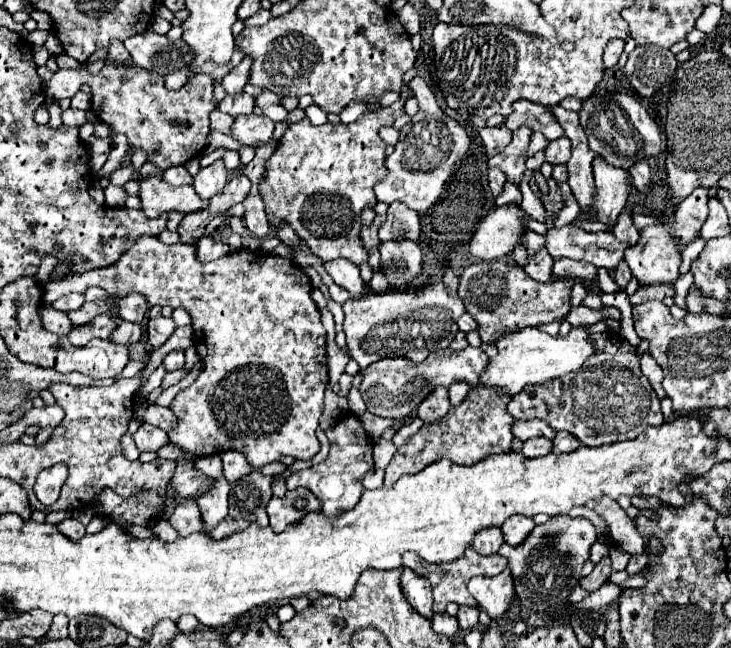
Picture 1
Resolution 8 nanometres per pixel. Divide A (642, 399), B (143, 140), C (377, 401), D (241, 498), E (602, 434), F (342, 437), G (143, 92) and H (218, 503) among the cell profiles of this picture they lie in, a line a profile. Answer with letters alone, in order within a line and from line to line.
A E
B G
C
D
F
H

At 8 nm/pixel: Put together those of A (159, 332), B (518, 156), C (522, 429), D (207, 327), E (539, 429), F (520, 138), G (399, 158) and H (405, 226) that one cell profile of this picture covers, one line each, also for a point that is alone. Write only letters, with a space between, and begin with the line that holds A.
A
B F
C E
D
G
H

